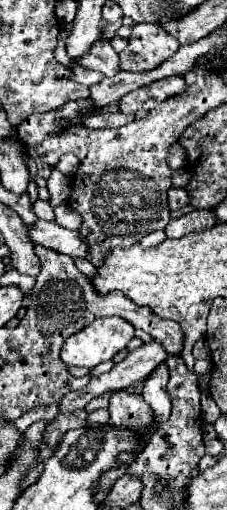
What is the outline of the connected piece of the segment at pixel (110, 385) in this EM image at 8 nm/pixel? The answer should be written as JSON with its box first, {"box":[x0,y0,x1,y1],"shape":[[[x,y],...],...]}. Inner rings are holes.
{"box":[59,340,167,412],"shape":[[[151,340],[137,350],[129,352],[125,360],[115,364],[107,374],[101,374],[97,378],[91,378],[89,384],[81,392],[69,392],[61,400],[61,410],[59,412],[75,412],[79,408],[85,408],[93,398],[111,392],[111,390],[121,390],[131,386],[133,382],[145,380],[159,364],[167,360],[167,352],[161,346],[161,342]]]}

